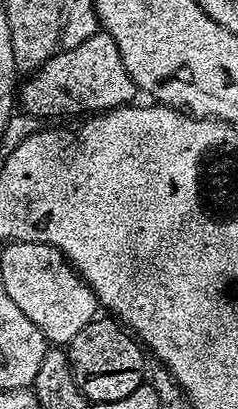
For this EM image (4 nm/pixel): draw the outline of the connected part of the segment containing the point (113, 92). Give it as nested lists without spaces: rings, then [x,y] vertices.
[[[99,30],[88,38],[88,42],[80,42],[75,48],[62,48],[54,53],[48,62],[44,62],[21,81],[16,92],[16,100],[30,116],[78,116],[83,114],[97,114],[107,108],[118,108],[131,103],[134,95],[139,95],[140,89],[132,82],[128,70],[124,70],[124,62],[120,58],[120,50],[116,42],[107,32]]]

